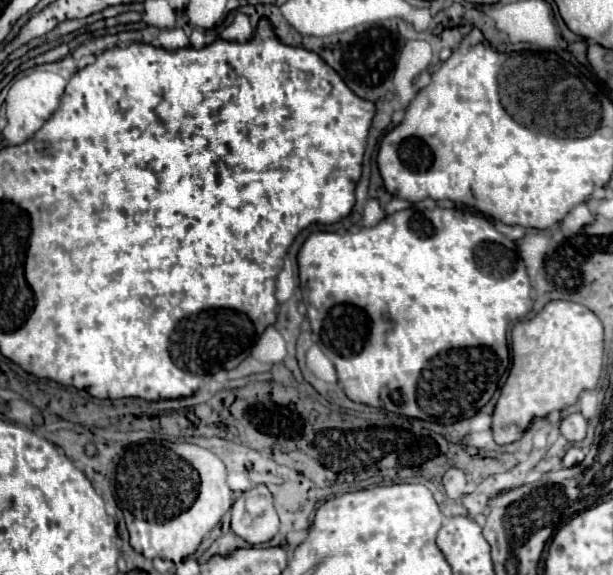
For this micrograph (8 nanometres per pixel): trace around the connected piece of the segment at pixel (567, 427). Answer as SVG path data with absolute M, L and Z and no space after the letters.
M569 414L561 422L561 434L569 442L581 442L587 434L587 420L581 414Z

